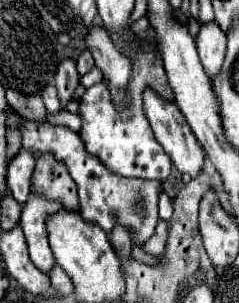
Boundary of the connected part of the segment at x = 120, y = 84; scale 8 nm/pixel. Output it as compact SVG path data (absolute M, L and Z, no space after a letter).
M96 26L90 28L86 44L94 56L96 68L100 68L106 82L110 82L110 94L114 94L114 98L122 98L126 82L130 82L130 58L126 58L118 48L114 48L106 30Z

